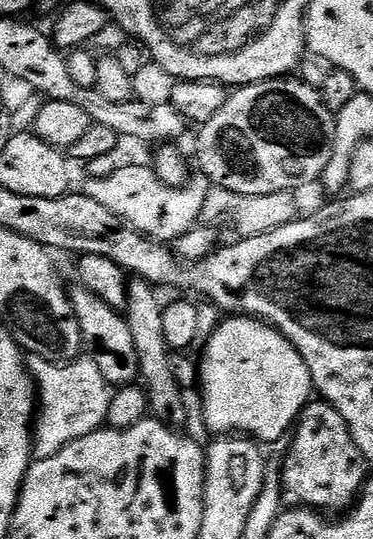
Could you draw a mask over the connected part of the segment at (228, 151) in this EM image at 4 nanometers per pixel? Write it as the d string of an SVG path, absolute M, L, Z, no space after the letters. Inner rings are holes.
M287 76L284 78L270 78L267 82L253 82L247 86L237 87L231 93L228 101L224 104L224 108L220 108L220 112L216 112L216 116L212 116L212 120L201 123L198 134L198 162L202 165L201 173L217 189L227 190L228 192L236 192L244 196L272 196L272 192L299 192L305 186L310 186L313 182L317 183L321 179L322 173L328 168L328 160L332 160L334 155L334 137L336 136L336 124L334 119L335 111L326 107L322 99L321 89L317 85L309 86L306 82L301 82L298 76Z

